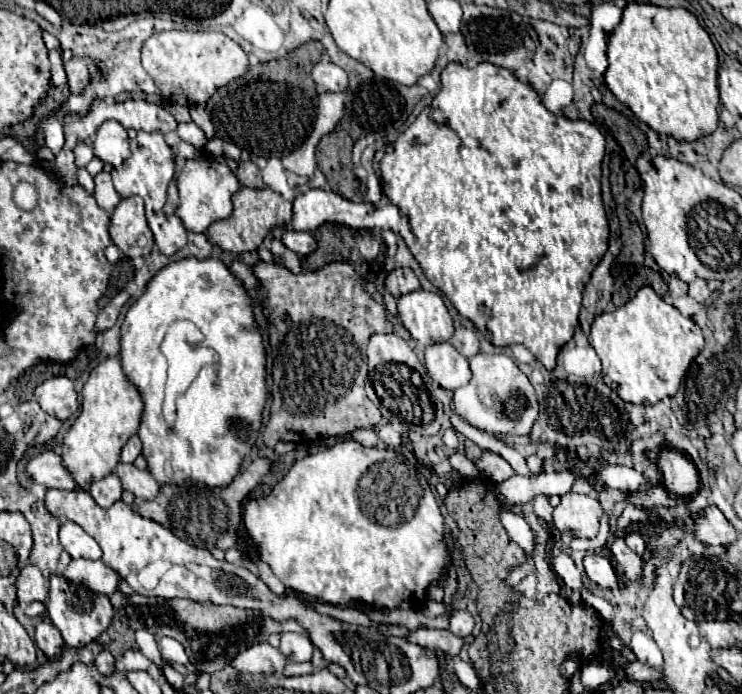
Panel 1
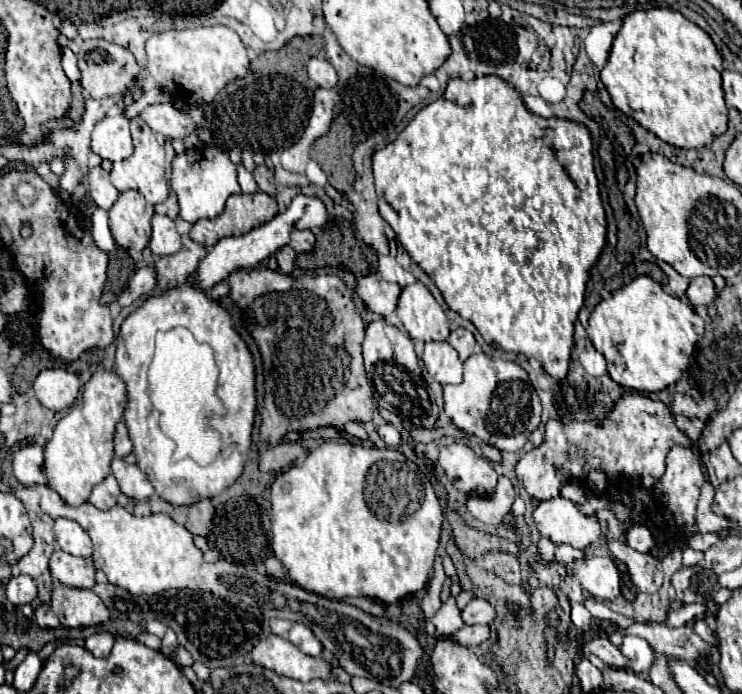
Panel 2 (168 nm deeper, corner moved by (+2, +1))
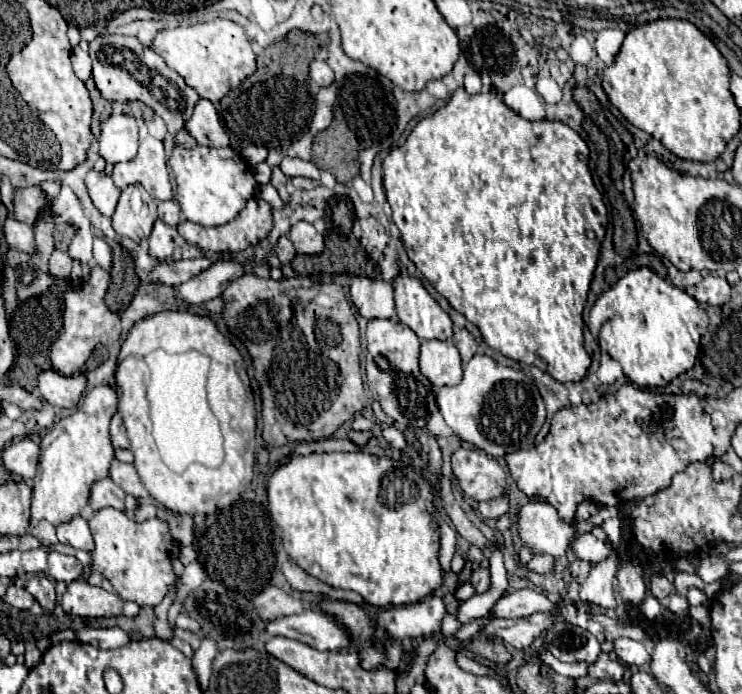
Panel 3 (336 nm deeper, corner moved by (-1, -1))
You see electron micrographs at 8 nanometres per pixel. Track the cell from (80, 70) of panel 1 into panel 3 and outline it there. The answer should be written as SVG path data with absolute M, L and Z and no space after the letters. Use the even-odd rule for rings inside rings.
M97 36L89 44L89 56L93 60L93 80L101 96L109 102L129 102L129 100L141 100L149 108L159 114L167 130L175 136L183 128L183 120L191 116L191 108L197 104L199 96L193 88L189 88L183 78L171 70L161 56L157 56L153 50L143 48L139 40L133 36Z

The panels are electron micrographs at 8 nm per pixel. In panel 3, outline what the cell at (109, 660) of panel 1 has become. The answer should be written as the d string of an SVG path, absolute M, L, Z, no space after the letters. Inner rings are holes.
M87 626L77 634L77 638L85 644L93 644L99 650L121 648L131 640L129 634L121 628L87 628Z

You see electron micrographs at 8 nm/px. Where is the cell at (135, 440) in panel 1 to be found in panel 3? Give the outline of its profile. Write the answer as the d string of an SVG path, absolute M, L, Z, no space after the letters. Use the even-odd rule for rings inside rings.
M117 412L111 420L111 440L113 440L113 446L115 448L129 448L129 438L125 434L125 426L123 426L123 420L121 420L121 414Z

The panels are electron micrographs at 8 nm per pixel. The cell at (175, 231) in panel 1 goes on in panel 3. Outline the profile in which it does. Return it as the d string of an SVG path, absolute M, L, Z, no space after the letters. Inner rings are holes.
M157 220L149 236L149 254L157 260L167 260L173 256L175 246L177 246L177 228L165 224L163 220Z

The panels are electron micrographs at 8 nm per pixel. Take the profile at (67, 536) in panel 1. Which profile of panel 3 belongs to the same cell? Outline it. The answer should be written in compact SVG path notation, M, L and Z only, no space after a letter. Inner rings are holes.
M75 516L73 520L59 524L57 526L57 538L61 544L69 544L69 546L79 548L79 550L91 552L95 548L87 520L83 516Z

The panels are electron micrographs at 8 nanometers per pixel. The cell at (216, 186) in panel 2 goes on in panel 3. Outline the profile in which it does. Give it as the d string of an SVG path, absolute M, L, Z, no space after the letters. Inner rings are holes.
M175 146L169 158L169 166L177 182L177 200L181 204L181 216L201 226L221 226L233 220L255 194L255 178L251 166L233 148L209 148Z

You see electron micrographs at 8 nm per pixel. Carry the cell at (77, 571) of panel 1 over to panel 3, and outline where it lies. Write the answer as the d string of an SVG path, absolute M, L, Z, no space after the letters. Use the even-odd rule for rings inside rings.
M49 552L49 576L57 582L73 582L83 576L83 564L75 556Z

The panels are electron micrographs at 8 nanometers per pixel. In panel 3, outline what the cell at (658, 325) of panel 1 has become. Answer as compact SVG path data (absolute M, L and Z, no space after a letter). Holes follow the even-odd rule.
M637 268L597 298L587 326L601 350L621 364L623 374L633 384L641 388L663 388L693 368L701 332L707 324L709 318L695 298L667 284L653 270Z

